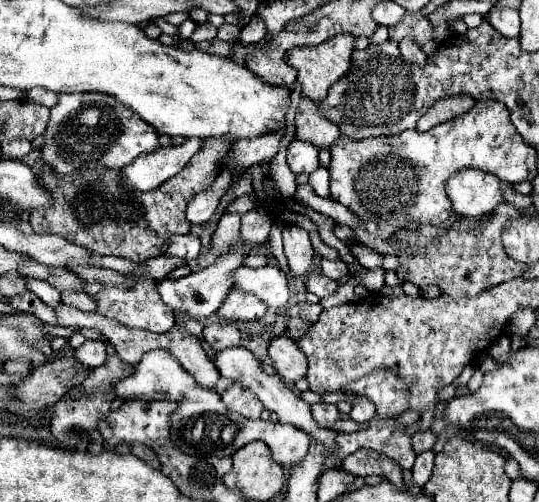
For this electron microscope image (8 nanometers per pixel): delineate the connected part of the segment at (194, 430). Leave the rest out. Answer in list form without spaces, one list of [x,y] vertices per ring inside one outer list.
[[[153,349],[145,353],[143,361],[135,365],[131,377],[125,377],[115,385],[115,393],[121,399],[167,399],[177,405],[175,413],[171,415],[171,441],[189,455],[219,455],[229,457],[243,445],[251,441],[263,441],[271,449],[271,459],[279,461],[281,465],[293,465],[307,455],[309,449],[309,435],[303,429],[293,425],[271,423],[263,419],[245,419],[239,413],[231,413],[221,397],[213,389],[203,389],[195,385],[195,379],[185,373],[185,369],[175,361],[171,351],[167,349]]]

